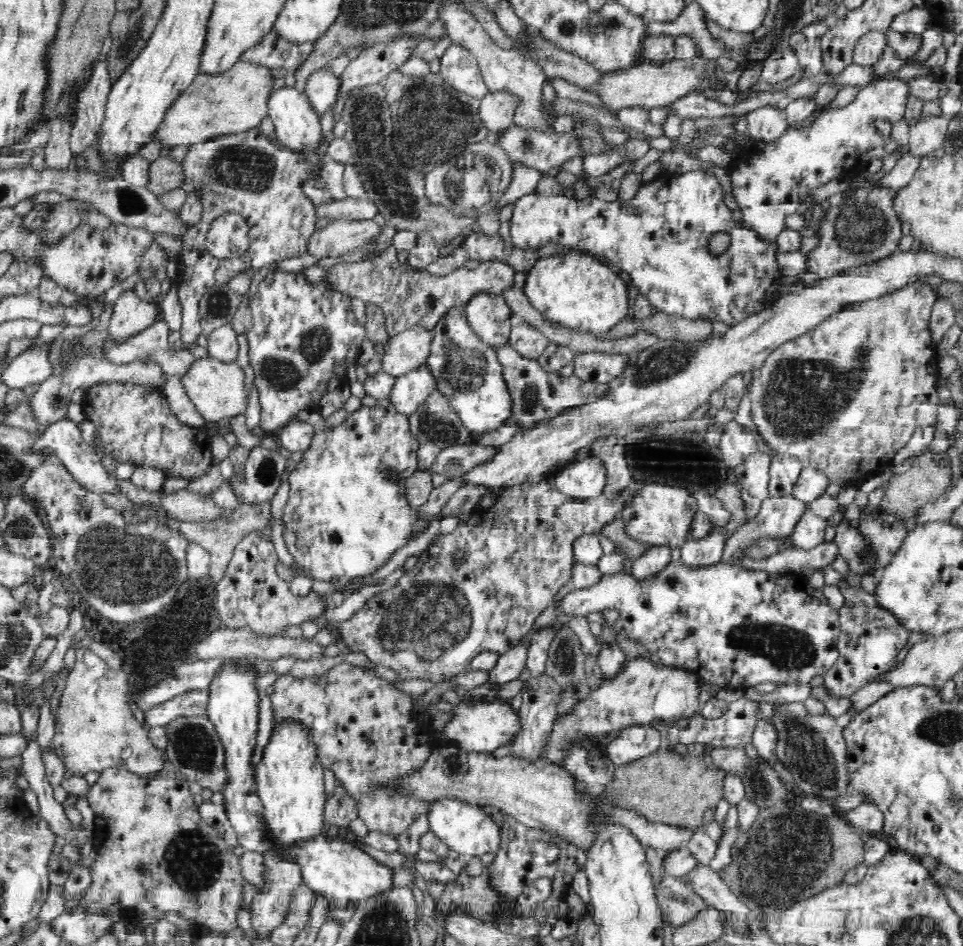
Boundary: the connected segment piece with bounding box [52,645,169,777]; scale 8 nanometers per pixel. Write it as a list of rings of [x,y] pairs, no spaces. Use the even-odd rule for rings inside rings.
[[[83,645],[76,647],[75,655],[78,666],[72,666],[56,710],[52,748],[58,759],[79,777],[88,771],[100,773],[110,767],[126,768],[139,775],[156,777],[158,760],[169,763],[169,756],[165,749],[153,744],[149,730],[135,719],[128,701],[130,689],[125,671],[104,666],[104,658],[97,658],[100,654]]]

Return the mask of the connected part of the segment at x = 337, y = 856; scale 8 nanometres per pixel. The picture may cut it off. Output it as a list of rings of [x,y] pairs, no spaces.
[[[320,836],[301,846],[280,851],[302,865],[305,886],[325,896],[330,902],[339,902],[340,905],[347,902],[364,904],[366,900],[394,888],[394,868],[378,862],[376,858],[354,846],[353,840],[346,842]]]

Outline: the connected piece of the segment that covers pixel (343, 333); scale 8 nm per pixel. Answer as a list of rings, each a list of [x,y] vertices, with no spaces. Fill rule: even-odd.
[[[280,270],[264,271],[262,282],[250,301],[252,326],[247,334],[248,356],[258,387],[261,419],[258,432],[276,434],[304,410],[317,409],[320,400],[330,392],[346,387],[348,368],[357,364],[361,344],[366,340],[365,327],[358,323],[351,296],[328,289],[327,285],[310,285],[298,273]]]

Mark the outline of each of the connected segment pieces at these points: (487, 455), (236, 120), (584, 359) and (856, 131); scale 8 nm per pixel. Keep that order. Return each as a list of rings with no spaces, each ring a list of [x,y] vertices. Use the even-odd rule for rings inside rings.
[[[472,442],[469,445],[450,444],[438,453],[430,469],[432,473],[436,472],[443,479],[450,480],[452,477],[468,474],[476,466],[490,462],[498,454],[498,450],[498,446],[480,446]]]
[[[241,61],[234,64],[224,74],[216,74],[216,76],[203,76],[203,74],[200,76],[197,74],[194,82],[190,84],[190,88],[186,88],[166,112],[164,124],[156,132],[156,140],[163,144],[165,149],[168,149],[180,144],[205,143],[214,137],[230,134],[237,135],[252,128],[259,128],[262,120],[268,118],[268,100],[272,92],[274,92],[274,76],[272,76],[272,70],[268,65]]]
[[[607,353],[576,354],[573,359],[574,375],[584,381],[608,384],[614,378],[622,376],[630,366],[628,356]]]
[[[899,78],[882,79],[862,86],[855,100],[845,107],[822,110],[806,128],[789,126],[782,136],[769,143],[741,148],[731,161],[735,165],[729,169],[730,194],[747,226],[774,242],[787,230],[786,218],[795,214],[816,188],[832,180],[852,180],[872,158],[882,159],[893,153],[897,149],[895,140],[878,134],[874,122],[877,119],[888,120],[892,125],[902,122],[910,96],[914,93],[907,82]]]

